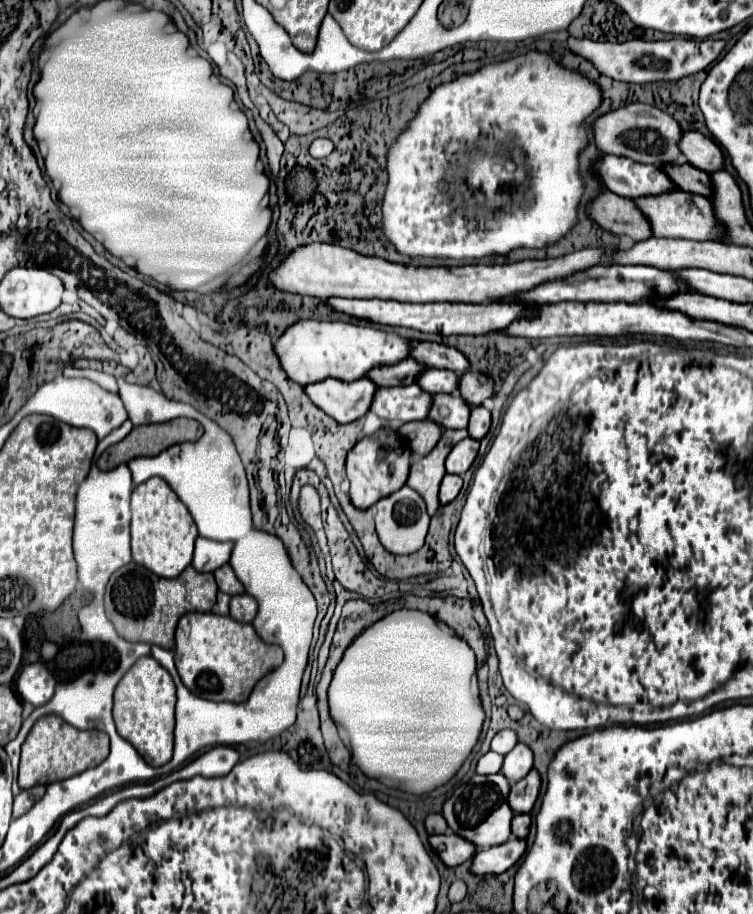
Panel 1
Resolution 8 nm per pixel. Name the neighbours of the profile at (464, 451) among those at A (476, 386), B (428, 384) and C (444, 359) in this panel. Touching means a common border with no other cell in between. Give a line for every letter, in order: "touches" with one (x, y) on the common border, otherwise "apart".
A: apart
B: apart
C: apart

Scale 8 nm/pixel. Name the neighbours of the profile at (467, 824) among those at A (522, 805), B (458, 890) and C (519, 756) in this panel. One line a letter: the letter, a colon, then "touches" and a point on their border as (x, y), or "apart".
A: touches (508, 803)
B: apart
C: touches (504, 778)

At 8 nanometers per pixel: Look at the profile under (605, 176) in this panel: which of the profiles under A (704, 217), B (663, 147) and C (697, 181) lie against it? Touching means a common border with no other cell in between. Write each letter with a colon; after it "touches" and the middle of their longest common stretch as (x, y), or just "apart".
A: touches (655, 194)
B: touches (633, 159)
C: touches (667, 176)

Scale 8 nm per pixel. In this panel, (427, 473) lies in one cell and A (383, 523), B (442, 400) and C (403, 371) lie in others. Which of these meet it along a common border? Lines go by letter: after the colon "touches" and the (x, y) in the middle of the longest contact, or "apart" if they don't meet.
A: touches (421, 497)
B: touches (454, 428)
C: apart

